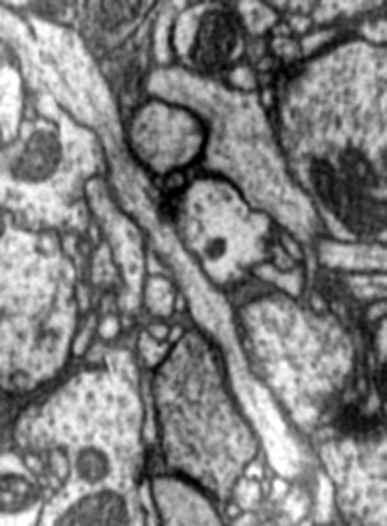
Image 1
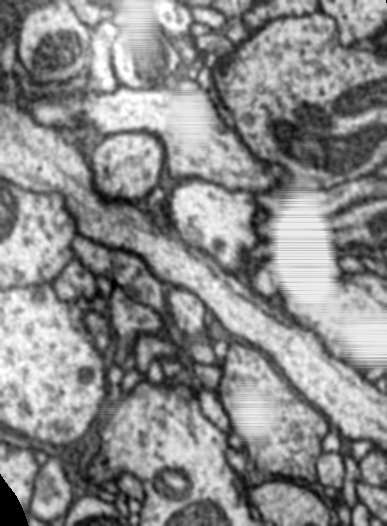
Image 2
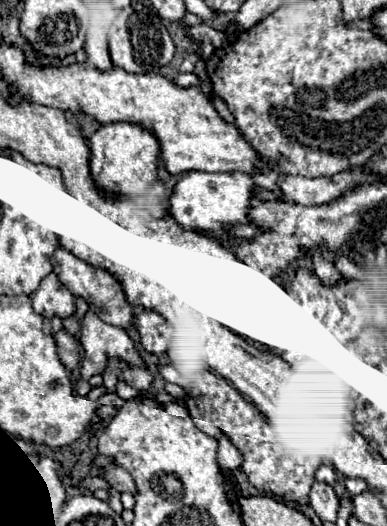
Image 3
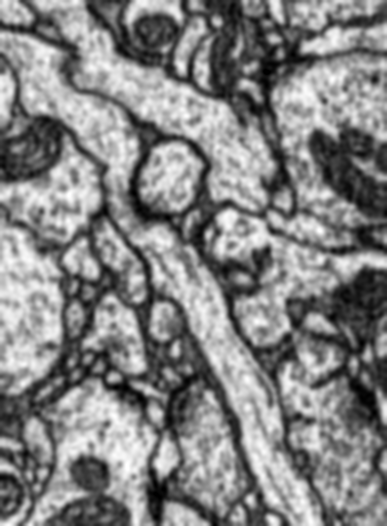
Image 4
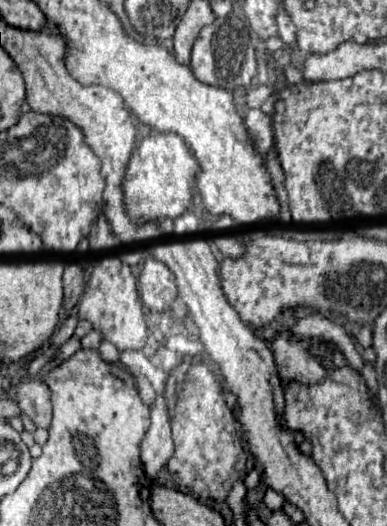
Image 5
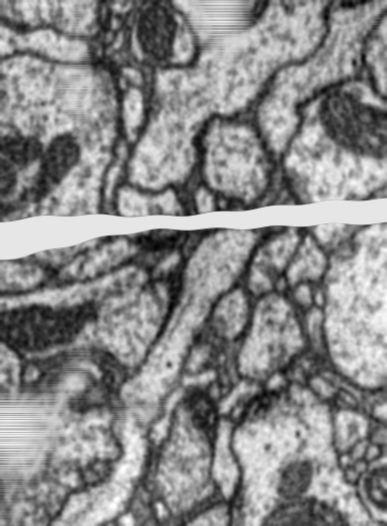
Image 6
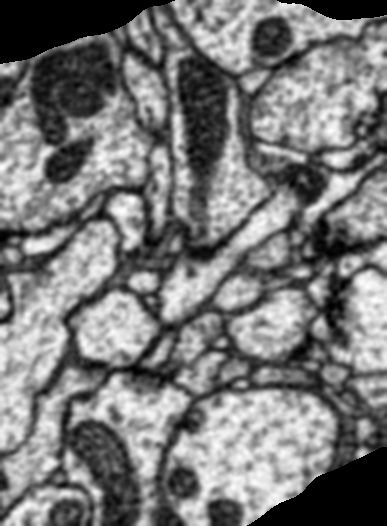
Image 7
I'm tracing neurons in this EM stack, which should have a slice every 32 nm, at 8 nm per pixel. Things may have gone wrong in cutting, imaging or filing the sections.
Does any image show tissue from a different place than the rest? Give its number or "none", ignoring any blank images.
none

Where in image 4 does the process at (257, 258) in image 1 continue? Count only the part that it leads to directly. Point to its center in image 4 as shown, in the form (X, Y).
(233, 238)

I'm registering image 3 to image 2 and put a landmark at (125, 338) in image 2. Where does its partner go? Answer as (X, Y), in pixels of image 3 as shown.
(92, 354)

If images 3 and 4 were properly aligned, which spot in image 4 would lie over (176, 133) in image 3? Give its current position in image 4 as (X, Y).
(228, 161)

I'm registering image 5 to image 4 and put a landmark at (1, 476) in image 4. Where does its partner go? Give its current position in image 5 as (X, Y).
(1, 440)

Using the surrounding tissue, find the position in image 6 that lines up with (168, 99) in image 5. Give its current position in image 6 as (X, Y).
(219, 83)

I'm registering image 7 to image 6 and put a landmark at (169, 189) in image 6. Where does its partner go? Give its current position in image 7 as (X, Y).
(121, 248)

